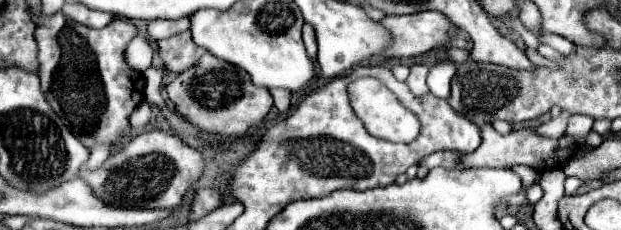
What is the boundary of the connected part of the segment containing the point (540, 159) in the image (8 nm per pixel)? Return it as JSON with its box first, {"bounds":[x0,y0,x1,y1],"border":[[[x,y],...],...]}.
{"bounds":[460,125,604,173],"border":[[[486,125],[486,127],[480,127],[480,135],[482,135],[482,145],[474,153],[462,155],[460,167],[510,167],[514,163],[522,163],[536,169],[538,173],[544,173],[542,169],[562,169],[578,147],[598,147],[604,141],[604,137],[598,135],[596,131],[590,131],[582,139],[572,137],[572,135],[564,135],[562,139],[550,139],[550,137],[538,135],[534,127],[514,129],[508,135],[500,135],[498,131],[492,129],[492,125]]]}

